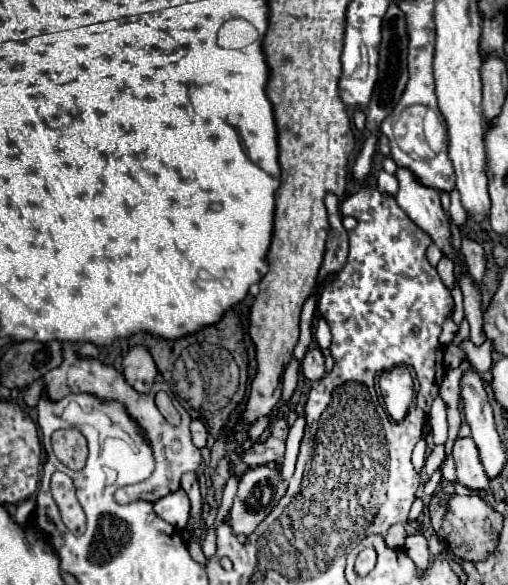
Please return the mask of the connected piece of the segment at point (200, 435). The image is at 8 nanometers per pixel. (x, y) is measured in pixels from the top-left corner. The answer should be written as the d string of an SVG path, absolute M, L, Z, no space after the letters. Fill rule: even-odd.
M193 419L191 421L191 435L193 435L193 443L199 449L203 449L205 443L207 443L207 429L205 429L205 425L203 425L201 419Z

